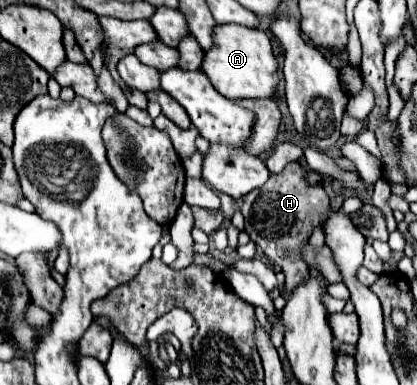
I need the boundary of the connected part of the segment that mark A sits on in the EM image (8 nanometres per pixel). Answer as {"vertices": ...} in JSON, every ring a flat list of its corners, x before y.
{"vertices":[[217,25,213,29,213,47,205,51,201,71,211,79,213,87,227,99,265,99,277,89,277,59,265,31,243,25]]}

